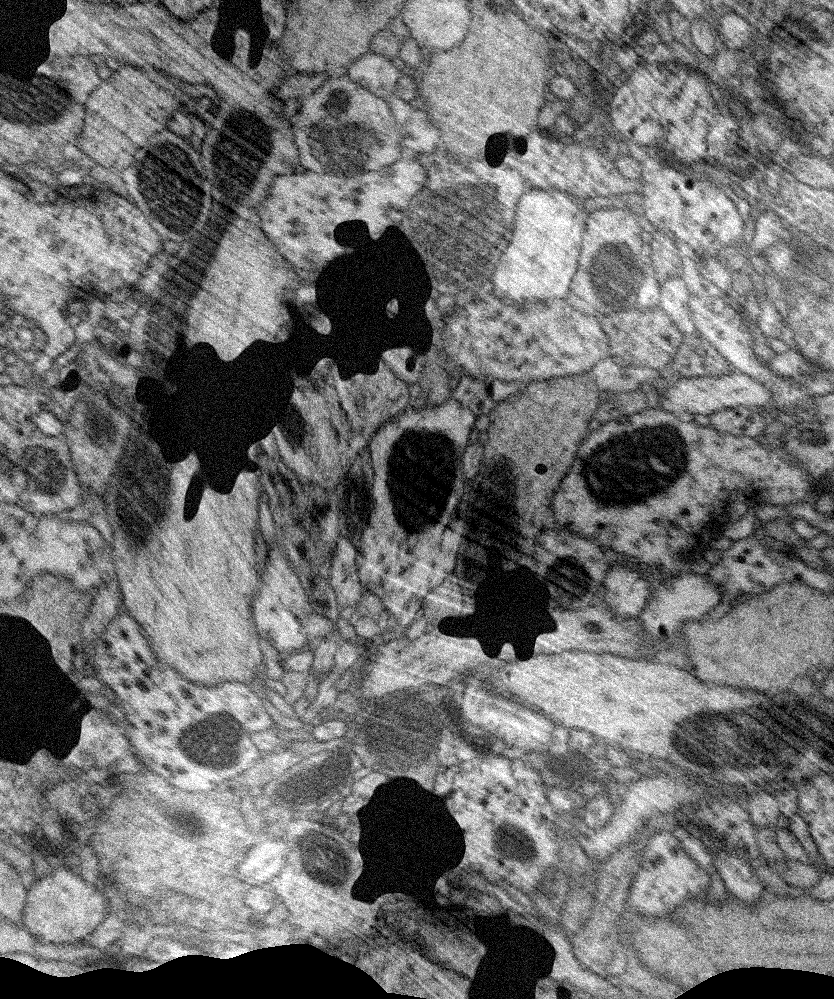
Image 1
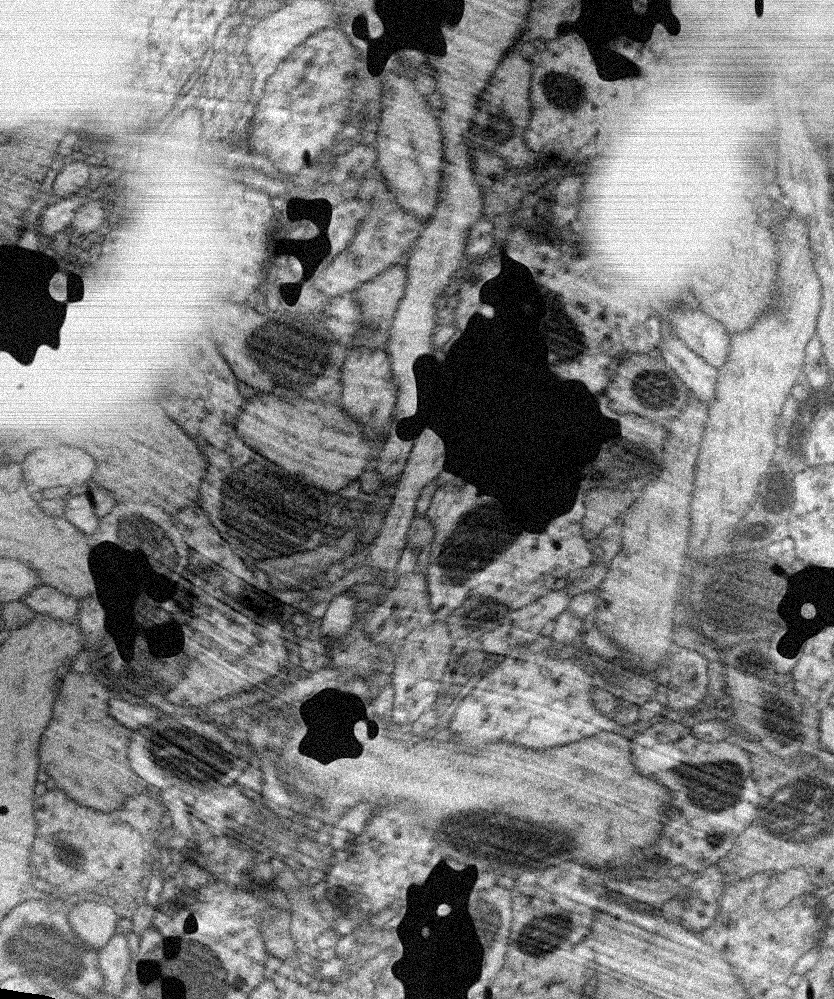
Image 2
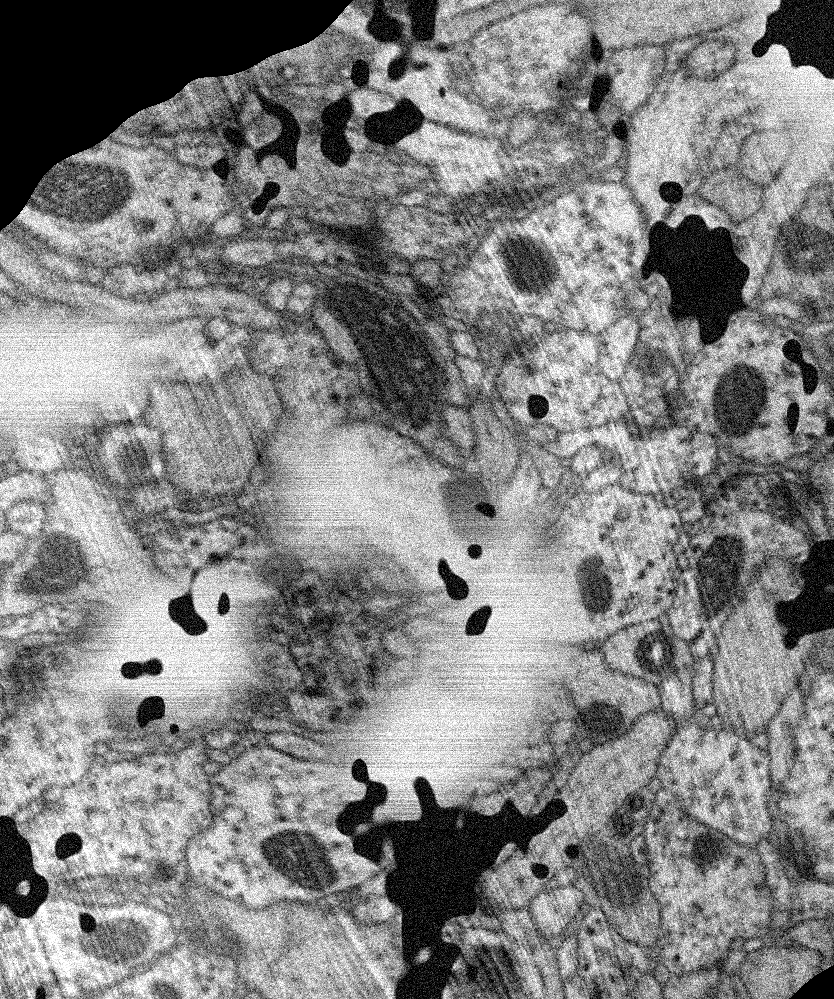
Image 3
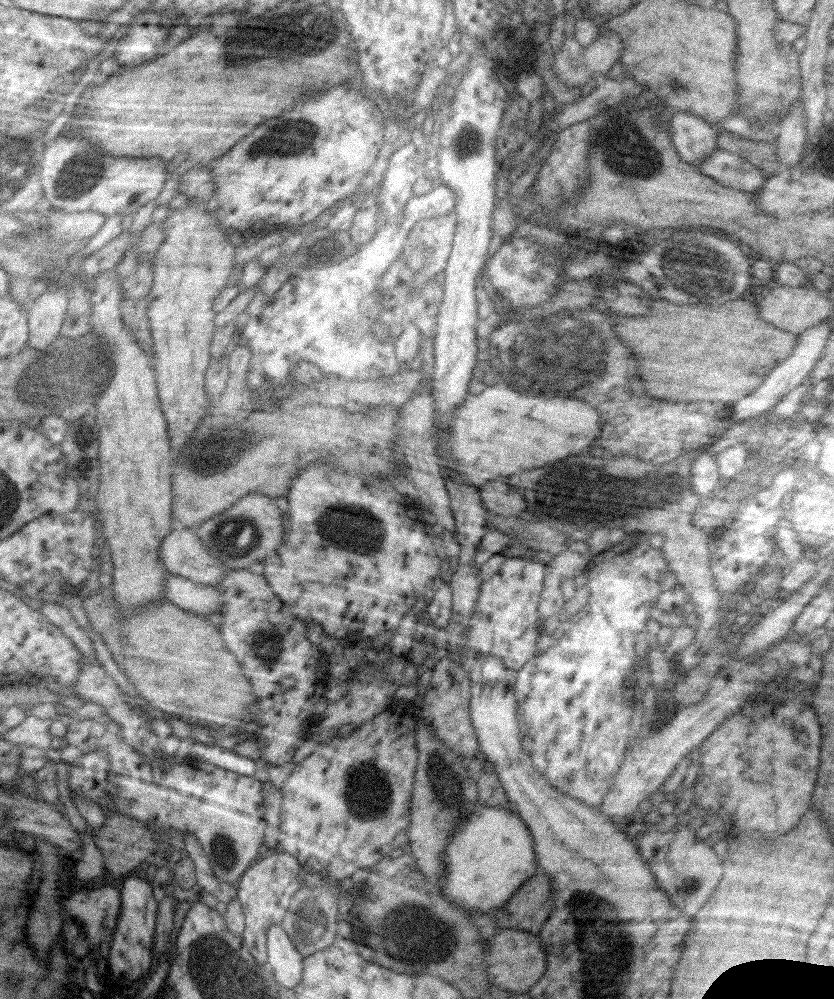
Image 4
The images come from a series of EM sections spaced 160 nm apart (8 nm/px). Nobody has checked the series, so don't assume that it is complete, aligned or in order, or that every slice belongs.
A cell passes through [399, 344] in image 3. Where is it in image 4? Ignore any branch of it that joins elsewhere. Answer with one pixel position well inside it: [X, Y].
[582, 493]

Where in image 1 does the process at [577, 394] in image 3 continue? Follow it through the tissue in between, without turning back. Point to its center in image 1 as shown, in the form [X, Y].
[675, 295]

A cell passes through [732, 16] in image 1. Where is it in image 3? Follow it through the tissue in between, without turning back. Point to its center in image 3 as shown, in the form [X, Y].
[371, 104]

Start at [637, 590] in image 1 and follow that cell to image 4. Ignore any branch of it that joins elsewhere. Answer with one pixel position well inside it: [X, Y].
[184, 555]

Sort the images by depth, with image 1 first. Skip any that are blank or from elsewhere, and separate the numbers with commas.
1, 2, 4, 3

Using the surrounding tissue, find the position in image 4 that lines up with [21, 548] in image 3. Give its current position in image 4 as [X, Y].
[662, 133]

